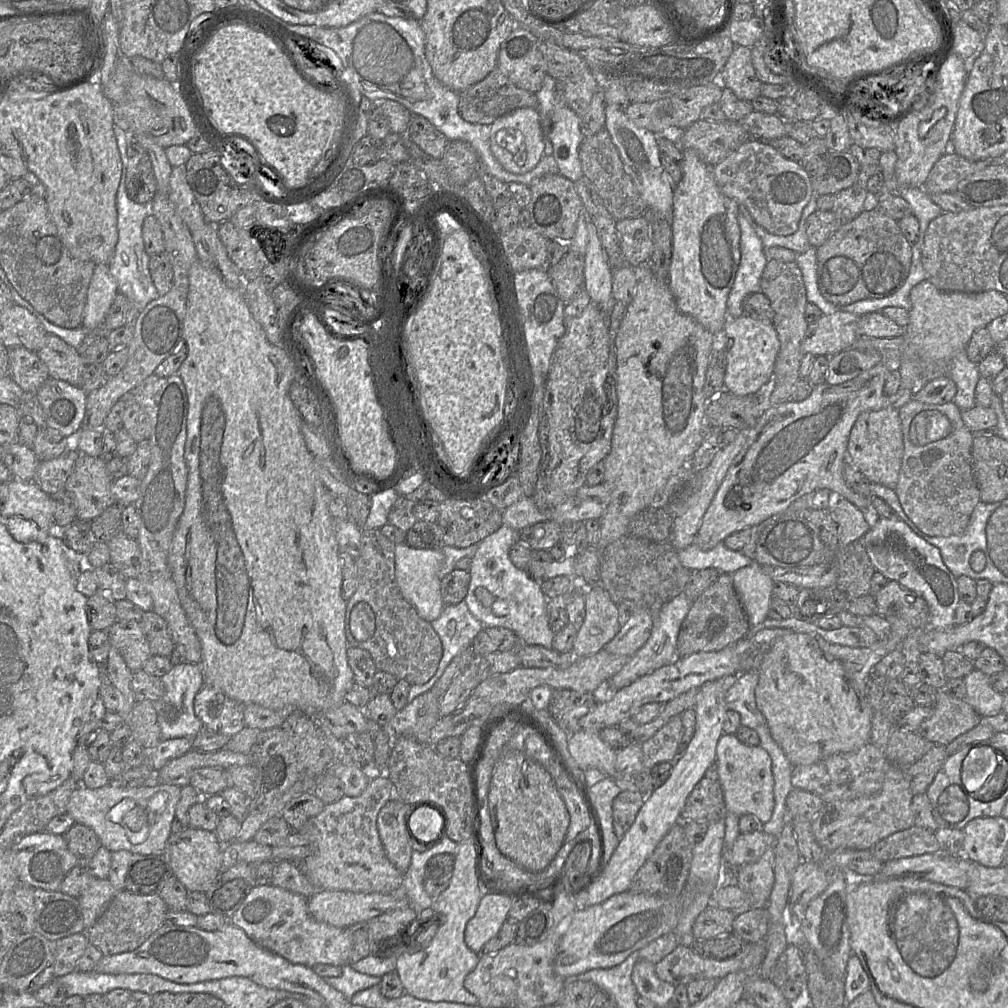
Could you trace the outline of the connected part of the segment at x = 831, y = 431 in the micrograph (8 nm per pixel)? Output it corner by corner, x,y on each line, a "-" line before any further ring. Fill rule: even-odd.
883,362
845,383
816,385
803,401
766,405
705,512
694,544
709,551
732,533
785,513
795,500
819,489
849,500
873,518
870,498
857,494
846,484
843,467
849,435
858,416
889,404
884,394
889,371
890,365

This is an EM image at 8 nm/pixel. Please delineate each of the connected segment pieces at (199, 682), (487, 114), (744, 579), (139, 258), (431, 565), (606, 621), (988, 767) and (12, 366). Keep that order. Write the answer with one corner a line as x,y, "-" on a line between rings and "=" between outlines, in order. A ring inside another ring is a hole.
185,662
173,665
172,669
160,679
164,685
164,694
160,699
152,702
157,713
162,740
193,738
203,727
203,723
194,712
195,696
205,685
200,664
=
498,66
482,81
459,93
459,114
469,123
491,125
501,116
519,108
538,110
536,93
517,87
=
752,562
733,573
733,584
750,626
768,618
774,581
763,572
762,566
=
114,124
113,129
122,160
122,173
120,185
116,196
116,207
118,215
118,241
114,250
112,260
109,263
109,268
111,275
117,283
118,293
125,295
137,307
138,312
140,312
145,308
148,303
160,296
156,287
153,284
150,275
150,256
145,251
144,241
142,237
143,221
151,213
151,211
149,205
134,202
132,199
129,198
127,194
127,145
130,141
130,135
116,124
=
406,543
396,544
395,547
395,574
400,591
416,609
418,615
430,623
441,615
445,607
441,595
442,577
440,577
444,559
441,548
415,549
=
601,585
586,587
583,592
585,618
577,631
571,656
585,657
604,649
622,625
620,608
=
989,743
971,749
962,763
962,783
976,799
976,792
992,776
999,765
999,751
=
12,347
8,351
9,376
25,392
35,393
49,378
47,366
36,352
24,347

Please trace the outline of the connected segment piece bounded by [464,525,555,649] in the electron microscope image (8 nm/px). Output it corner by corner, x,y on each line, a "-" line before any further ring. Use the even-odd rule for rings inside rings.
502,525
498,530
484,538
478,546
475,555
472,557
470,573
470,583
468,593
465,597
469,611
483,624
483,628
503,627
510,629
519,637
521,644
539,645
547,649
552,649
554,633
548,625
547,598
543,594
540,581
533,579
526,570
518,569
510,559
510,549
512,545
519,541
519,532
507,525
-
482,587
488,590
497,599
507,602
508,614
496,616
490,607
485,607
476,597
477,588

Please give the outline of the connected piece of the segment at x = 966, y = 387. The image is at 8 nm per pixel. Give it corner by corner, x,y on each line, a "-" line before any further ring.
966,349
958,352
951,360
949,366
949,377
957,387
953,403
961,411
969,410
976,405
975,389
981,378
978,364
969,360

